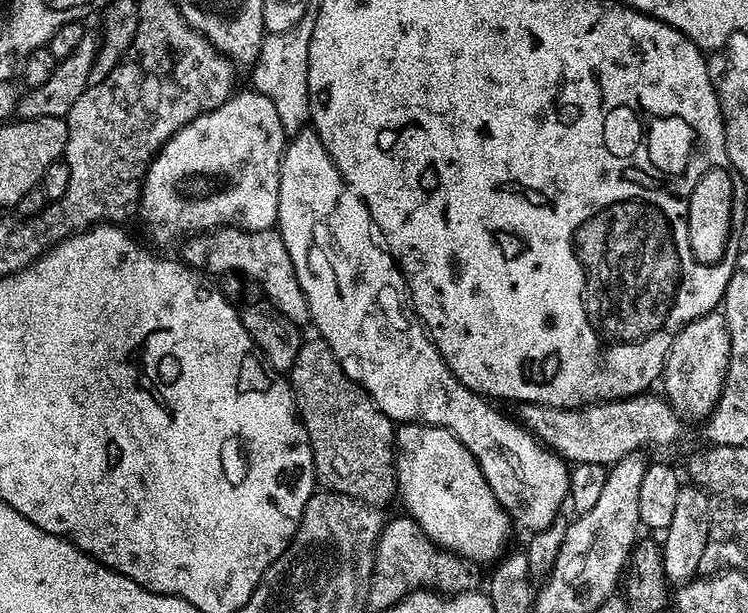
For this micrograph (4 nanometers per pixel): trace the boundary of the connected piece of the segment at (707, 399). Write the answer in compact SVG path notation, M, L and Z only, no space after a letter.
M720 314L697 316L677 331L676 337L664 359L662 371L663 395L672 409L681 417L700 416L717 407L728 374L728 361L732 344L728 340L728 328Z

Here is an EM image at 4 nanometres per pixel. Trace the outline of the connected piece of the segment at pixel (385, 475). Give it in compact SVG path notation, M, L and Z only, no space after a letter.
M315 338L301 343L298 358L290 373L290 391L296 402L296 414L304 425L304 434L312 448L312 466L315 479L321 489L346 495L352 499L364 501L370 505L383 505L383 500L397 495L396 471L394 469L394 424L381 414L380 409L368 397L367 392L355 379L344 373L341 361L335 352L328 347L323 338Z

